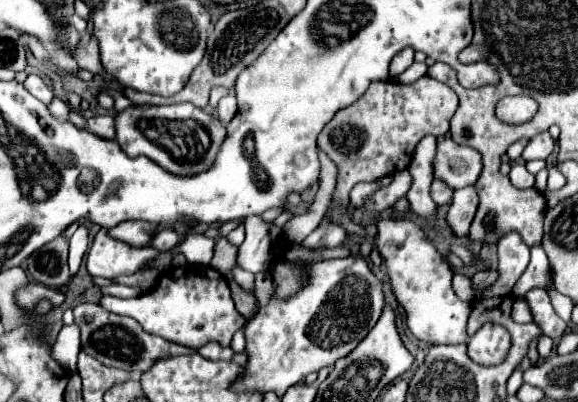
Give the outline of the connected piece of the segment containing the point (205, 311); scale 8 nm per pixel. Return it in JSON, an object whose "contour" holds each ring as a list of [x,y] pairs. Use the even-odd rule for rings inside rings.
{"contour":[[[169,267],[163,271],[153,291],[133,299],[105,295],[101,299],[101,305],[111,313],[139,321],[139,325],[153,335],[191,349],[199,349],[211,341],[219,343],[221,347],[229,347],[235,329],[241,329],[245,325],[245,319],[237,313],[229,295],[227,279],[213,267]]]}

